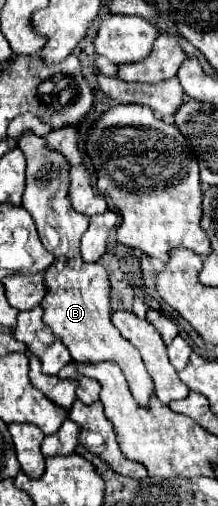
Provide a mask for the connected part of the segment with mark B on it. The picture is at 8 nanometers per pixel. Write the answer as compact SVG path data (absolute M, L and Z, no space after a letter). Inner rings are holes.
M24 132L19 136L18 147L27 158L27 188L23 206L33 216L43 246L55 254L55 262L43 272L43 282L47 286L47 292L41 300L41 308L45 310L43 322L51 328L55 336L59 336L59 340L67 346L75 362L89 364L97 364L103 360L117 362L123 368L123 374L127 376L127 384L135 400L147 406L149 396L153 394L151 378L147 376L143 360L139 352L135 352L135 346L123 340L119 330L111 324L109 274L103 266L85 264L81 260L79 242L83 232L87 230L89 218L77 214L71 208L71 202L67 200L69 164L59 152L47 150L45 140L41 136L35 136L33 132ZM49 230L57 234L53 236L53 240L49 236Z

